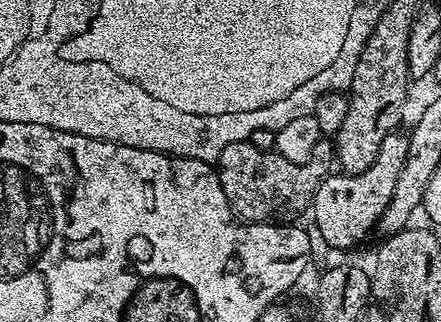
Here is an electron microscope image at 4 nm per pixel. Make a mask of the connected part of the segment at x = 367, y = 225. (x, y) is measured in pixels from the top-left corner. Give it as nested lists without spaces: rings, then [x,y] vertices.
[[[397,130],[386,134],[378,150],[378,158],[374,158],[374,162],[370,162],[366,170],[339,174],[340,176],[335,174],[325,176],[316,193],[312,195],[310,216],[318,229],[322,230],[329,249],[352,248],[374,232],[386,206],[390,206],[390,198],[394,198],[394,182],[398,182],[398,174],[402,174],[402,162],[406,162],[406,150],[410,150],[407,135]]]

